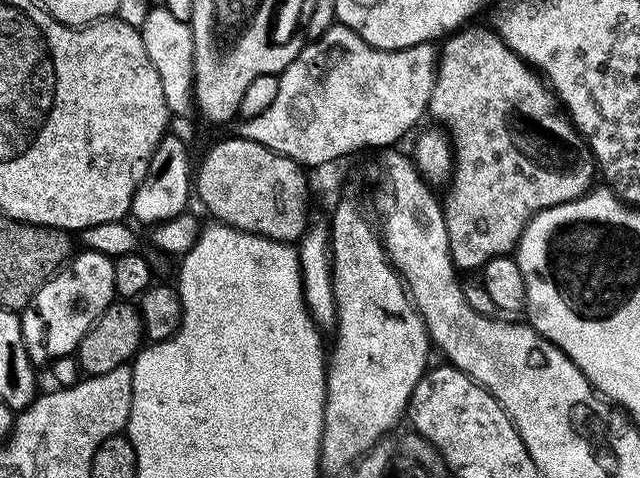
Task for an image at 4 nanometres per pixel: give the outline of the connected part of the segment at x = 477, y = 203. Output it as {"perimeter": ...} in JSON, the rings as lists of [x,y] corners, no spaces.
{"perimeter":[[[465,26],[455,33],[449,34],[439,44],[438,58],[436,60],[436,80],[430,93],[427,114],[432,115],[433,124],[439,125],[451,140],[453,165],[450,182],[447,184],[448,196],[443,196],[444,220],[448,230],[450,241],[450,253],[452,254],[452,266],[461,272],[483,268],[491,259],[507,256],[517,250],[517,243],[523,237],[524,227],[537,213],[550,209],[552,206],[562,205],[564,202],[572,202],[582,198],[593,186],[592,178],[597,178],[598,168],[592,158],[592,152],[582,142],[582,136],[572,125],[572,120],[562,110],[562,104],[556,98],[551,87],[533,68],[524,60],[517,57],[511,49],[500,40],[495,30],[484,27]]]}

